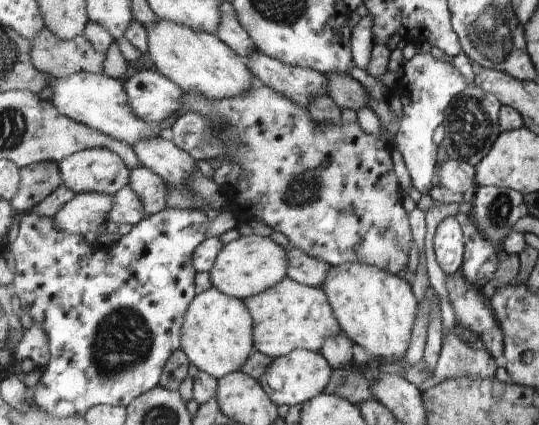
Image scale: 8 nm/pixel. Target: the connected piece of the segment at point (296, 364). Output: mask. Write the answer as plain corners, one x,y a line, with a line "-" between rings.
297,350
280,358
273,358
272,363
258,383
265,388
270,399
277,405
301,406
309,399
322,394
329,383
330,367
328,360
321,353
310,353
308,350

